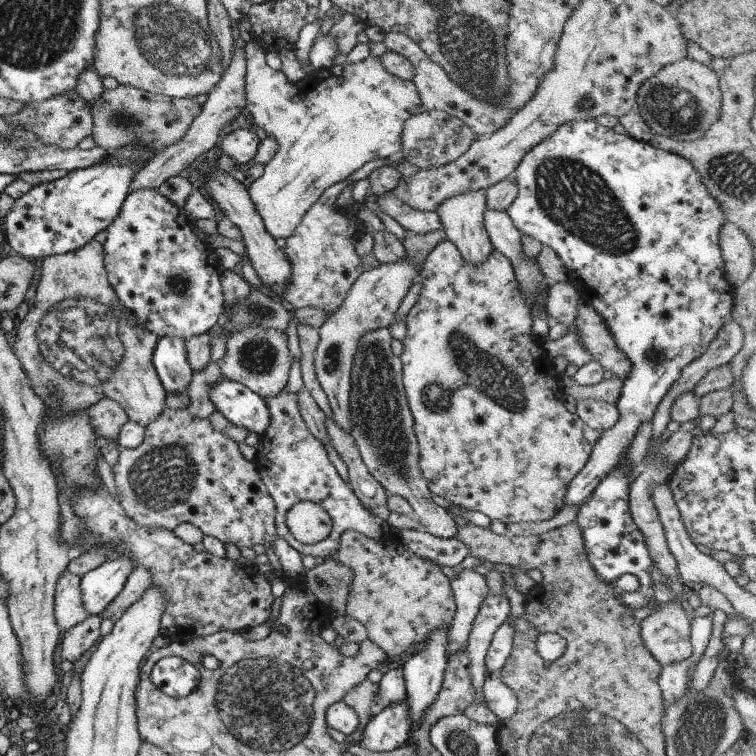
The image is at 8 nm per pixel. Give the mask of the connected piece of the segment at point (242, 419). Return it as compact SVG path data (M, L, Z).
M223 378L209 388L215 411L231 424L261 434L269 424L265 401L243 384Z

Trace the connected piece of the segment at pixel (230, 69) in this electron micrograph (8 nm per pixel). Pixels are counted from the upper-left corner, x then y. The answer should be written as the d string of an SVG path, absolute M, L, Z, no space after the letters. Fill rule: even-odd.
M237 36L233 44L233 51L231 52L231 60L221 75L221 80L206 94L207 98L200 107L200 113L193 119L189 125L187 132L181 136L181 140L177 140L174 144L166 146L163 150L154 153L154 155L147 161L147 164L133 176L131 184L129 184L129 191L137 190L139 188L157 188L167 178L188 173L189 164L208 152L215 142L219 131L225 124L229 124L234 120L241 110L245 108L245 92L244 92L244 76L246 71L245 66L245 52L243 52L245 42Z

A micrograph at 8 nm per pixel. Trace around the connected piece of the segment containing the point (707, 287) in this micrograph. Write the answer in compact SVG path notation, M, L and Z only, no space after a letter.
M593 119L580 122L572 121L568 126L562 127L561 131L553 132L543 138L539 144L535 144L533 148L529 148L529 152L525 152L519 160L512 177L517 185L517 194L506 213L513 222L513 226L521 234L529 235L537 240L542 246L549 245L557 253L559 260L566 268L569 282L580 291L584 301L594 308L594 311L601 316L601 320L605 321L605 328L613 336L613 344L625 356L625 360L629 360L629 372L625 372L625 378L621 378L621 390L614 404L618 412L617 422L609 430L600 433L600 437L592 446L589 460L569 481L563 506L575 506L575 504L583 502L595 486L619 464L621 458L626 455L638 427L643 422L651 422L651 418L657 412L657 406L663 402L665 394L671 392L673 384L679 382L681 370L699 358L707 350L709 343L717 336L717 332L733 320L734 289L725 280L723 258L721 258L719 248L719 231L725 218L721 214L717 200L707 192L699 174L695 172L695 168L686 158L651 146L648 142L633 140L626 134L618 134L611 128L597 124Z

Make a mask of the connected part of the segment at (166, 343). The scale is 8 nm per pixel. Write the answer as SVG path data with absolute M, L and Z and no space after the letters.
M163 336L158 338L152 354L159 382L165 394L183 394L191 382L192 370L185 358L184 340Z

